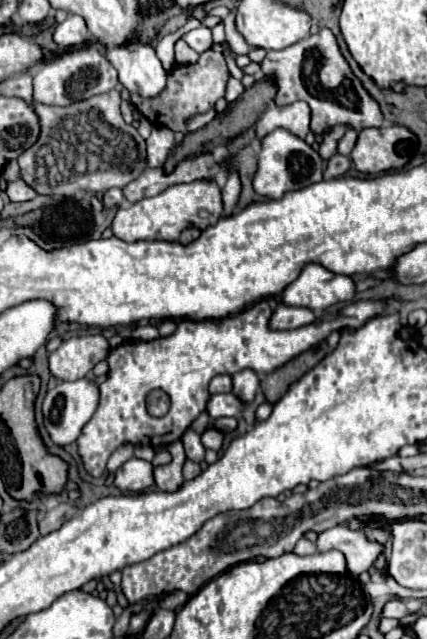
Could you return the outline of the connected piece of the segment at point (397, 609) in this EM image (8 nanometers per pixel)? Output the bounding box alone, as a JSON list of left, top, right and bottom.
[382,599,410,619]

